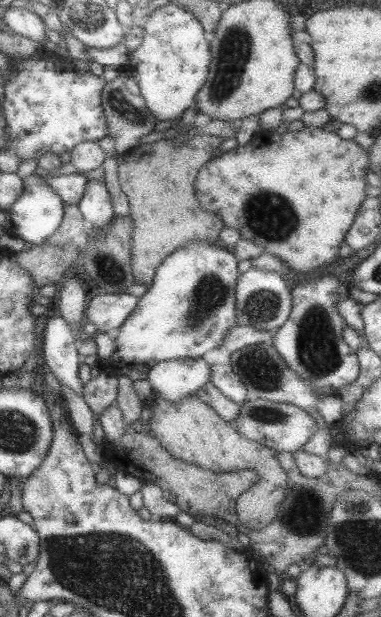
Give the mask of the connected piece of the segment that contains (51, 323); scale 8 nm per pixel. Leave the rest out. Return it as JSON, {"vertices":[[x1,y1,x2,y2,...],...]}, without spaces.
{"vertices":[[47,311,47,326,43,331,43,358,51,373,61,383,83,396,83,381,79,378,82,357,78,351,78,340,59,311]]}

